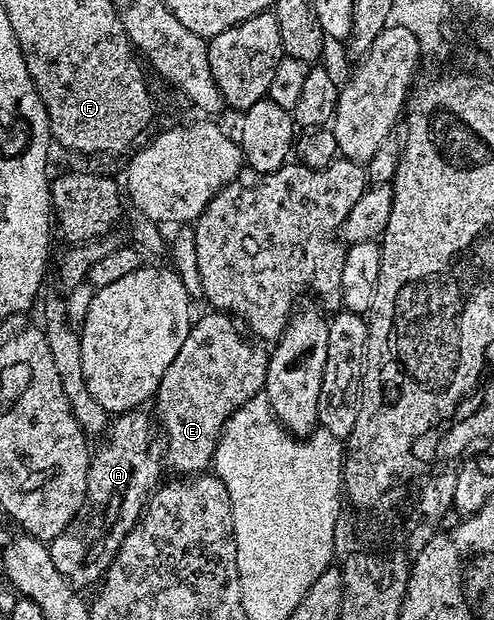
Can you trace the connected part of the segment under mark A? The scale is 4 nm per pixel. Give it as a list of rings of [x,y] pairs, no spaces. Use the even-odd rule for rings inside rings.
[[[138,407],[129,410],[128,413],[116,414],[100,442],[102,445],[98,449],[96,446],[92,450],[87,471],[87,491],[85,492],[88,508],[94,509],[94,513],[89,517],[89,526],[82,533],[73,533],[74,531],[60,533],[54,541],[48,542],[51,563],[55,563],[59,575],[66,577],[78,591],[85,591],[88,585],[96,586],[104,578],[123,539],[132,531],[135,523],[141,520],[141,515],[145,512],[145,506],[153,490],[162,480],[163,445],[159,440],[159,429],[154,418],[150,414],[149,418],[144,413],[145,411],[144,408]]]

